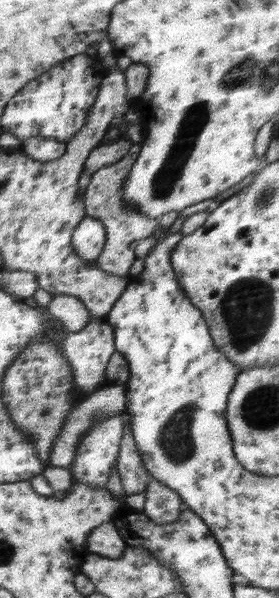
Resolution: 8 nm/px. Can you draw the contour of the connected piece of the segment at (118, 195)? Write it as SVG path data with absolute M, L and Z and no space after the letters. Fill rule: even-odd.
M132 143L128 153L120 160L114 164L105 165L94 172L91 175L93 180L87 186L83 196L85 212L88 213L88 216L96 217L97 220L103 222L107 228L107 242L104 250L101 251L100 258L97 258L96 264L105 272L122 277L129 274L129 266L135 260L135 254L133 254L133 250L129 250L129 244L133 240L142 240L152 236L156 224L160 222L160 217L153 218L143 215L139 209L135 209L123 201L123 188L128 180L126 173L133 168L133 164L139 156L140 146L139 143Z

